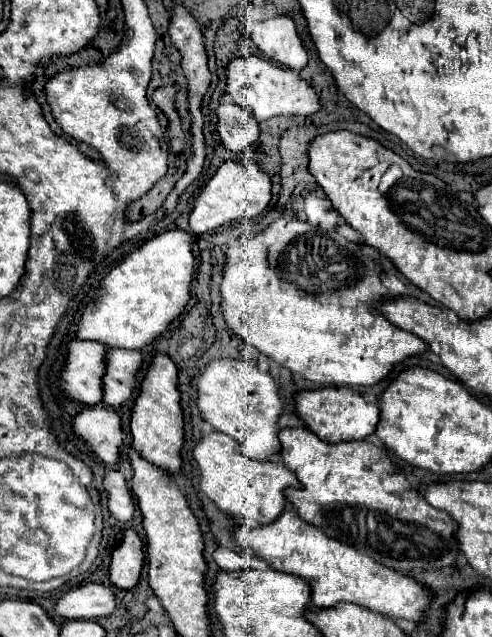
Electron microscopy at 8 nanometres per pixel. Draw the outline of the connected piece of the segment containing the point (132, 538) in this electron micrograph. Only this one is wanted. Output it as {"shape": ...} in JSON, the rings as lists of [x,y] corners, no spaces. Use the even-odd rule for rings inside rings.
{"shape":[[[126,530],[122,544],[112,552],[110,582],[116,588],[130,590],[140,582],[144,566],[144,544],[134,530]]]}

